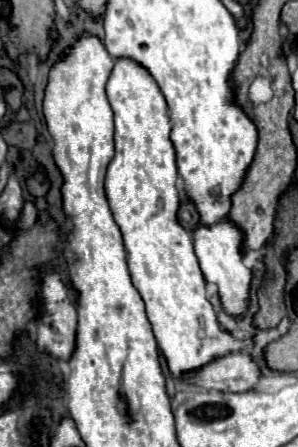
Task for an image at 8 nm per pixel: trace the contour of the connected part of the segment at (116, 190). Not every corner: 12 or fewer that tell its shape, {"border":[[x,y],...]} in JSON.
{"border":[[136,60],[106,84],[106,196],[170,374],[251,347],[206,300],[166,100]]}

